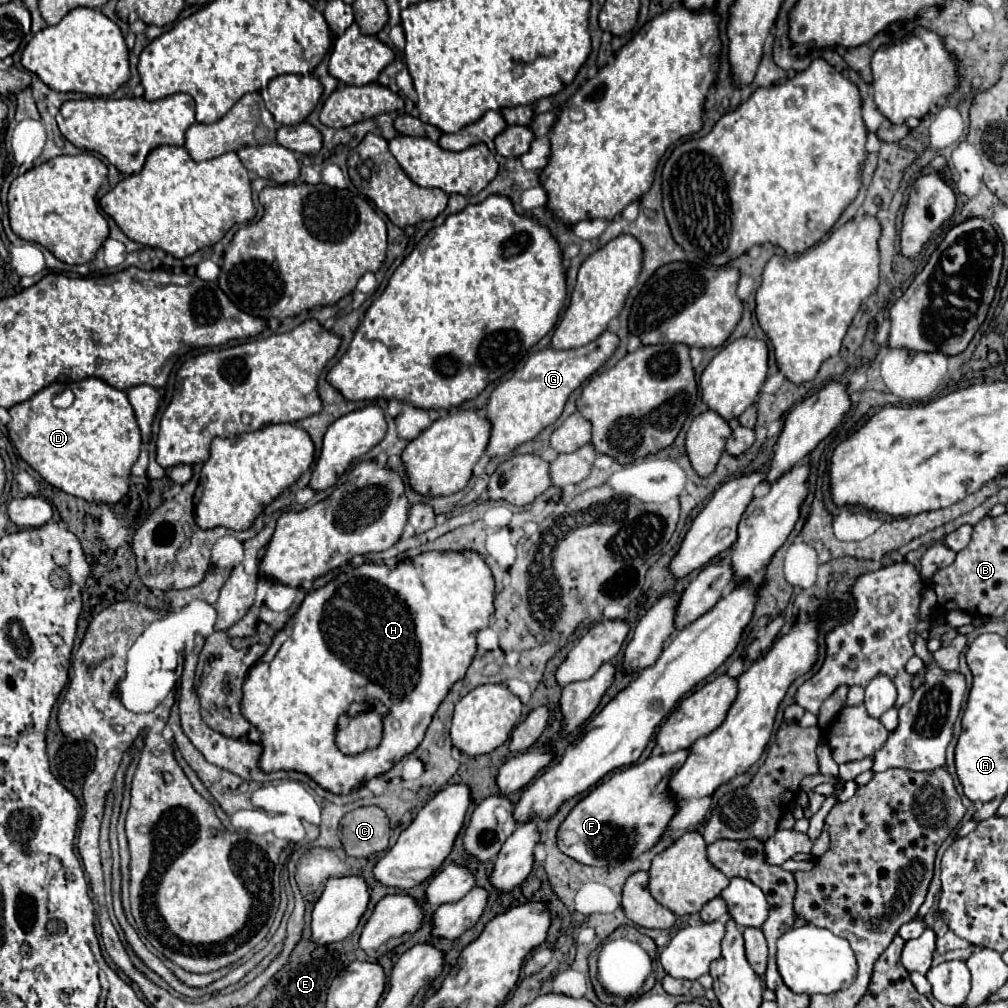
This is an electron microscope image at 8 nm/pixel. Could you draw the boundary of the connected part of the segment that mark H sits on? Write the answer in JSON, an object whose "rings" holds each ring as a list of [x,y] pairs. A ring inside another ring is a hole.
{"rings":[[[423,552],[423,554],[415,556],[415,558],[399,562],[395,568],[389,568],[385,564],[381,564],[381,566],[379,564],[363,564],[363,566],[355,568],[353,572],[341,572],[335,580],[331,580],[323,588],[307,594],[301,608],[293,614],[293,618],[285,624],[285,628],[273,638],[269,650],[249,670],[247,678],[245,678],[245,684],[243,684],[241,712],[257,728],[257,732],[261,734],[263,754],[259,758],[259,768],[263,772],[277,772],[277,770],[303,772],[313,782],[317,782],[321,788],[325,788],[325,790],[329,790],[333,794],[349,794],[349,792],[361,788],[371,778],[377,778],[377,776],[389,772],[393,768],[397,756],[401,760],[401,758],[409,756],[421,744],[435,710],[439,708],[439,704],[443,702],[443,698],[447,696],[451,686],[465,676],[467,666],[471,664],[471,660],[475,656],[475,650],[477,650],[477,646],[475,646],[477,632],[487,628],[489,616],[493,614],[493,592],[495,592],[495,586],[493,586],[491,570],[489,570],[489,566],[483,562],[483,558],[479,554],[475,554],[475,552],[461,552],[461,554],[459,552]],[[353,702],[367,702],[367,704],[381,702],[383,706],[387,706],[387,714],[383,718],[383,740],[381,740],[379,748],[375,748],[375,752],[363,752],[363,754],[357,754],[357,756],[347,756],[347,754],[339,752],[339,748],[335,746],[337,716],[345,714],[349,704],[353,704]]]}

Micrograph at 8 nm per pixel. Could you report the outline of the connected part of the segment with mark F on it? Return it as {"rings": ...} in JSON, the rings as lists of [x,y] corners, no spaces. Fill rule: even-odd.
{"rings":[[[689,750],[649,756],[647,760],[615,772],[609,780],[595,786],[569,812],[557,832],[557,842],[563,854],[587,866],[619,866],[625,860],[635,860],[643,852],[661,842],[669,822],[675,816],[677,802],[669,788],[671,772],[681,766]]]}

